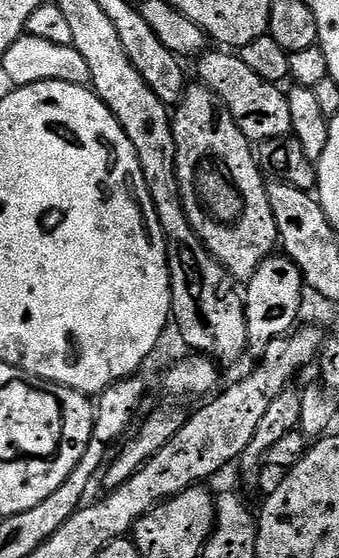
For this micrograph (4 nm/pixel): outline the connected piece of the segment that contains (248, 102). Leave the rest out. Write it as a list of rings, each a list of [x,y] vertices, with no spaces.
[[[208,51],[199,58],[201,61],[198,81],[211,93],[215,93],[217,102],[226,110],[227,116],[232,118],[238,131],[242,131],[242,135],[252,143],[289,136],[292,132],[292,124],[290,103],[285,90],[279,84],[258,79],[258,75],[254,75],[254,71],[250,71],[250,67],[242,63],[240,56],[228,51],[216,52],[220,53]]]

